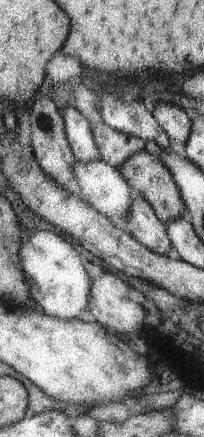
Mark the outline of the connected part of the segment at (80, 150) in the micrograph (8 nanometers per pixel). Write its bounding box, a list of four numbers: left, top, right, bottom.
[62,104,101,161]

